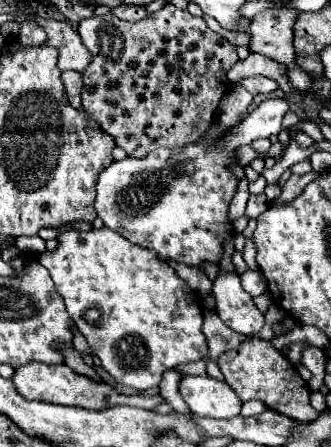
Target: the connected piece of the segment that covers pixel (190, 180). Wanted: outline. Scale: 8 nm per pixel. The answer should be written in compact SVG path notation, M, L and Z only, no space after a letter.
M269 97L263 103L259 103L253 113L249 113L231 133L223 135L225 147L207 147L207 145L187 145L181 149L155 149L151 155L143 159L127 157L123 161L115 161L111 167L107 167L97 181L97 199L95 209L97 215L103 219L105 227L119 231L123 237L131 239L137 245L151 247L157 251L157 255L163 261L181 261L187 265L201 267L203 261L219 263L223 255L223 239L233 237L233 227L227 221L227 209L237 189L237 177L233 177L225 165L235 163L233 151L239 145L247 145L253 139L271 137L281 131L281 119L289 111L289 99L287 97Z

